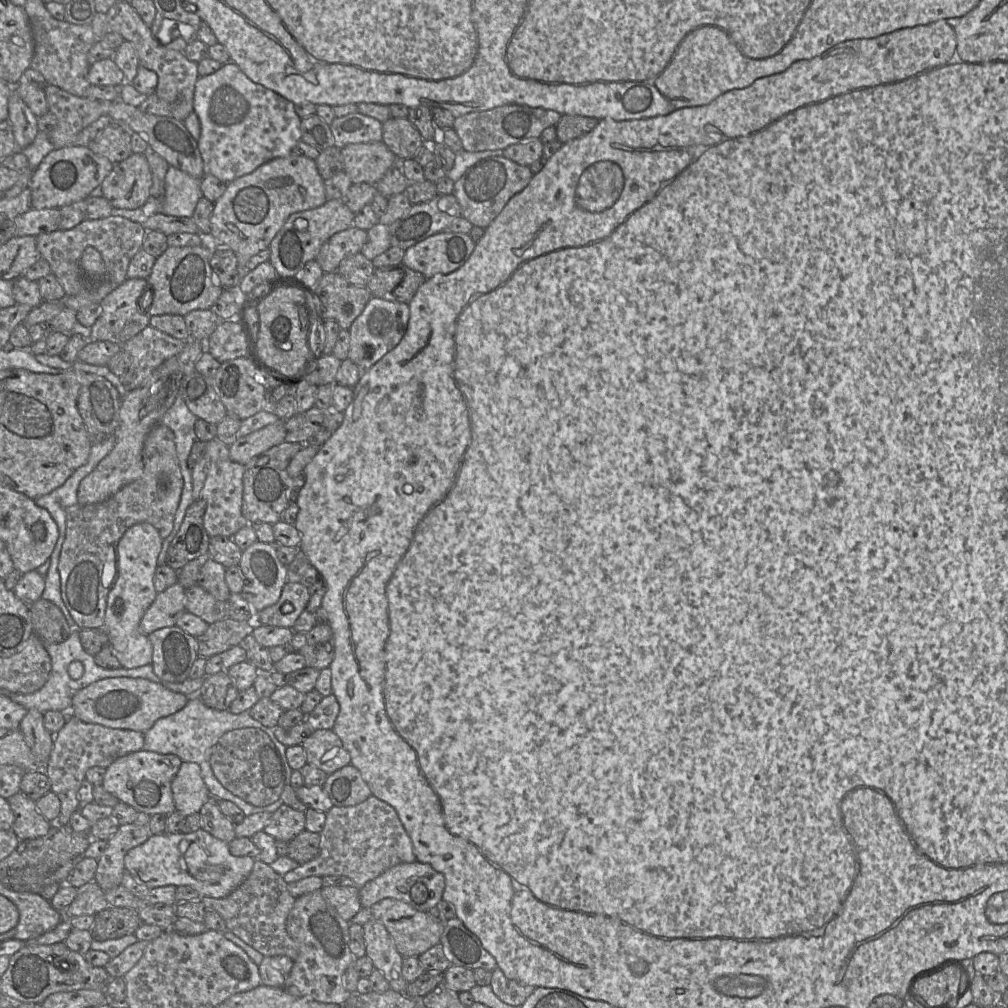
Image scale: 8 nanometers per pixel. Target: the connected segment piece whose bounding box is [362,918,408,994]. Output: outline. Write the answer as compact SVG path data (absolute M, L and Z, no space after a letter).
M374 918L362 926L366 955L374 968L384 974L392 990L405 994L408 982L402 975L404 957L397 951L393 938L385 926Z

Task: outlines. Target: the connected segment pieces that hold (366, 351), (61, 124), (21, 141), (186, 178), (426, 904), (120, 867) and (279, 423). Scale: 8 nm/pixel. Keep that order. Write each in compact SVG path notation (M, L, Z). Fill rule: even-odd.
M372 296L349 328L350 348L348 359L362 370L370 369L401 341L408 326L409 316L409 304Z
M47 84L45 89L49 112L57 118L56 127L48 133L50 142L55 149L74 146L77 135L102 115L108 113L108 103L113 101L98 101L72 95L61 88Z
M12 88L8 99L9 118L17 146L20 150L29 146L35 139L38 131L38 117L30 110L25 102Z
M169 166L165 176L164 195L161 199L151 199L141 207L147 217L162 213L170 216L192 217L199 199L203 197L201 192L201 179L190 176L189 174Z
M414 861L400 863L389 868L362 886L359 889L359 896L363 908L369 908L386 898L393 898L403 901L419 911L428 912L443 899L444 890L445 877L442 873L436 871L428 863Z
M136 823L120 825L118 831L108 839L108 846L98 859L94 880L103 891L122 885L127 852L146 842L151 835L148 826Z
M277 420L246 436L239 437L229 446L229 456L234 462L246 465L252 458L285 441L286 420Z

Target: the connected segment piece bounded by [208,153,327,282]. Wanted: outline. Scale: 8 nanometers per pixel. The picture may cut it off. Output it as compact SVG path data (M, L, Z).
M292 153L271 159L227 184L225 192L214 202L208 240L213 246L227 246L233 250L238 261L240 282L250 271L249 259L269 248L272 239L291 214L319 207L326 200L324 179L315 160Z

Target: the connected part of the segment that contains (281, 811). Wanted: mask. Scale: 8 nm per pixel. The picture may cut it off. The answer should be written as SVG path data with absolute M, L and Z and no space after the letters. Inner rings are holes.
M282 805L276 810L269 823L263 829L276 841L290 842L294 837L306 830L306 815L288 805Z

